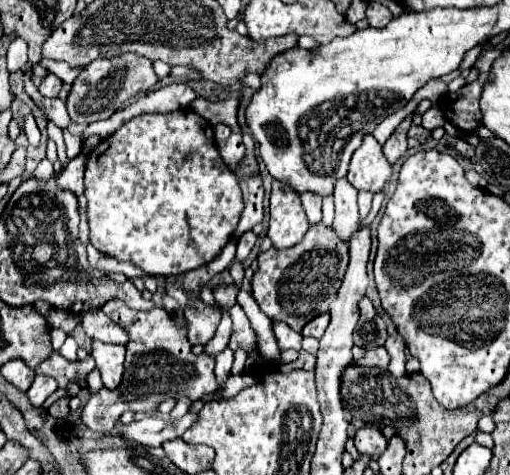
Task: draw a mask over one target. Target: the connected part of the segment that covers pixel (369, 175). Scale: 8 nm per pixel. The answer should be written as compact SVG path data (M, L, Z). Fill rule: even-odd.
M369 134L365 136L363 144L355 150L347 180L355 190L367 190L367 192L381 192L391 176L391 164L387 164L387 158L383 156L381 144Z

